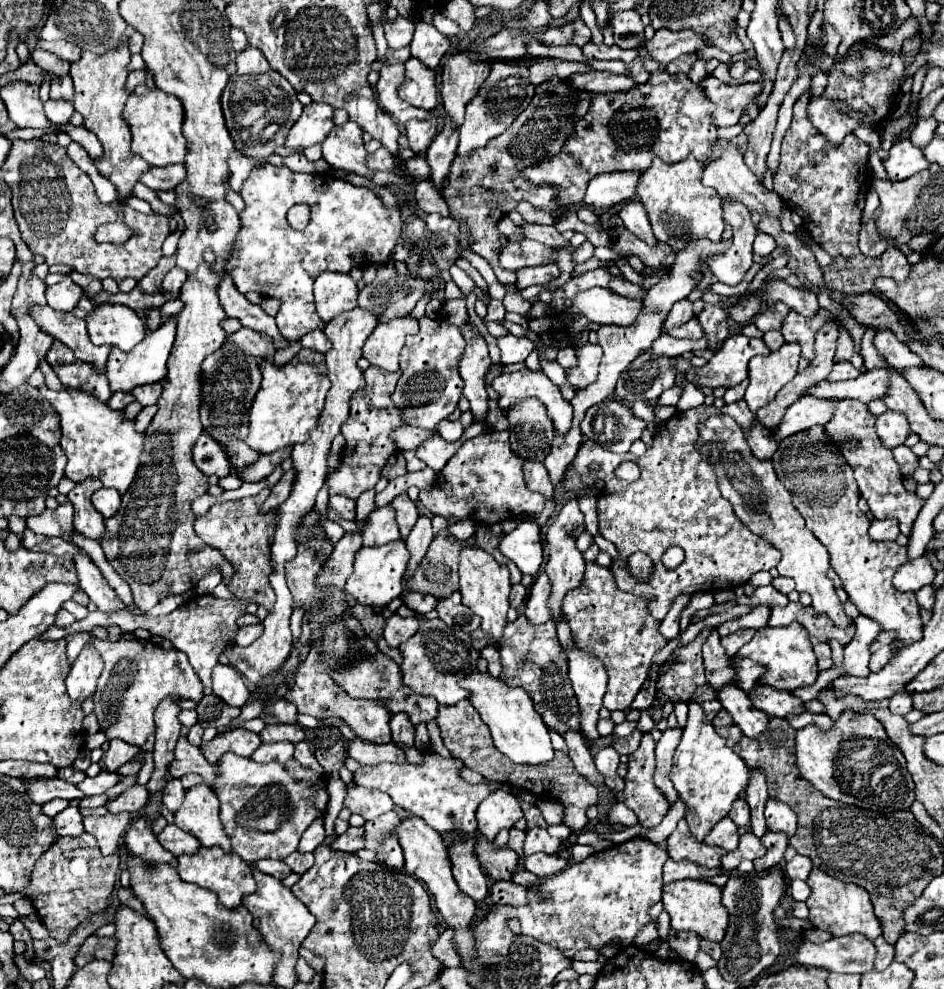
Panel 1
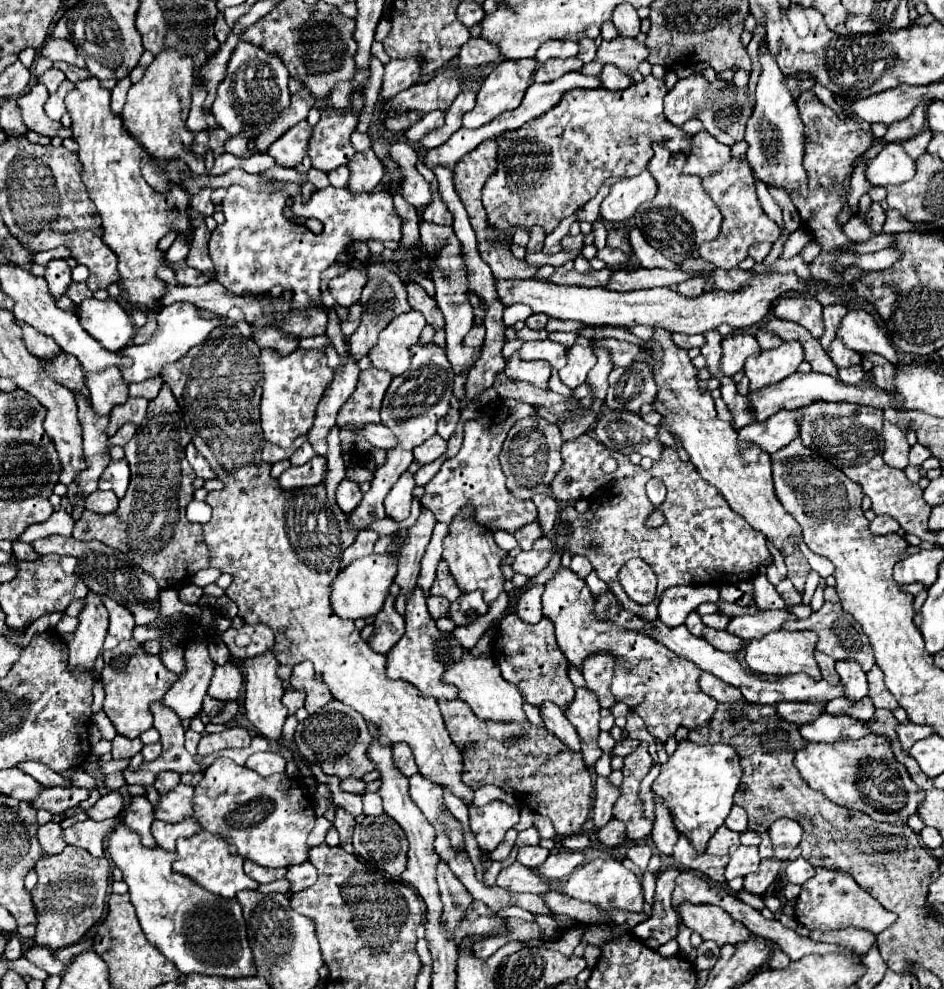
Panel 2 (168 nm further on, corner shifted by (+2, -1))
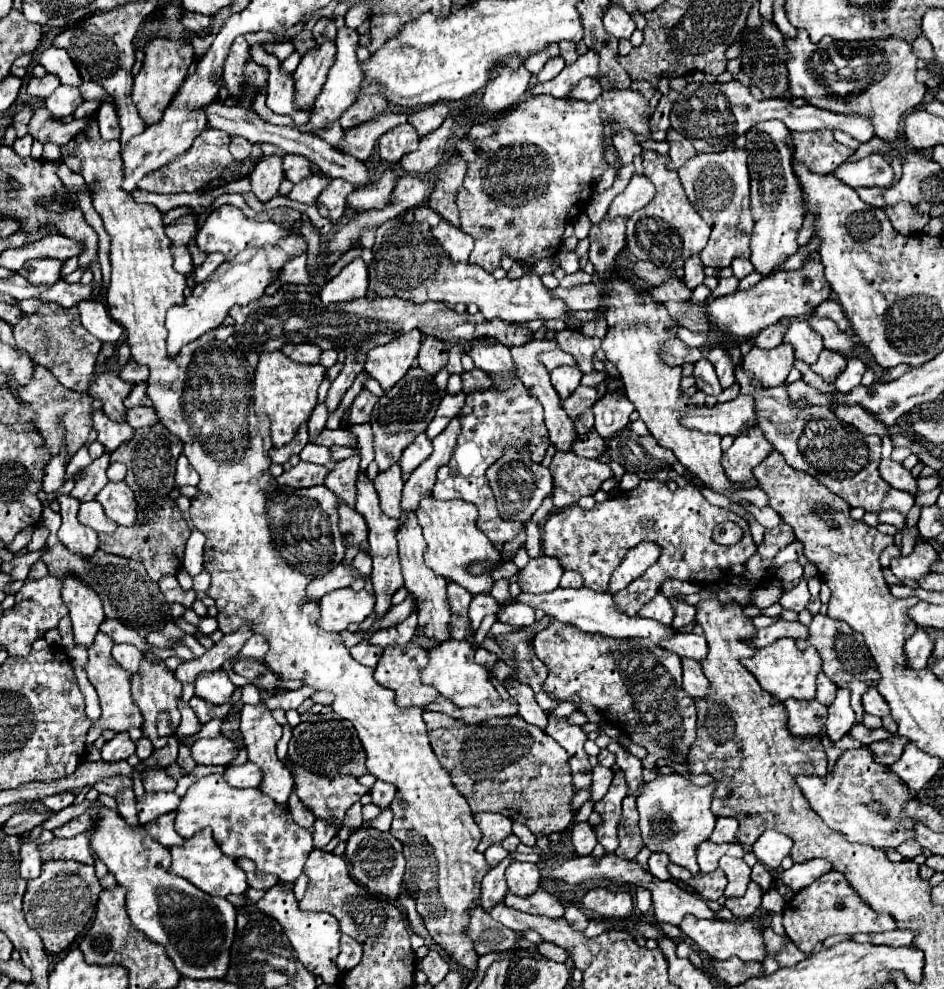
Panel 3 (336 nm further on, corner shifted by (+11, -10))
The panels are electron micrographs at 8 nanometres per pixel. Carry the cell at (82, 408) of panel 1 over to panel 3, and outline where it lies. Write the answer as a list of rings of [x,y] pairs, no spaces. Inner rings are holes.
[[[106,483],[106,487],[98,493],[96,501],[102,503],[106,515],[118,525],[134,525],[136,523],[136,501],[132,489],[124,483]]]

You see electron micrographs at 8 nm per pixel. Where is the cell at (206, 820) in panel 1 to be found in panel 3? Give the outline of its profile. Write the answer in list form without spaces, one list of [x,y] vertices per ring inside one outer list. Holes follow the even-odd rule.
[[[144,793],[136,805],[140,825],[156,821],[164,813],[176,811],[178,803],[180,803],[180,797],[176,793]]]

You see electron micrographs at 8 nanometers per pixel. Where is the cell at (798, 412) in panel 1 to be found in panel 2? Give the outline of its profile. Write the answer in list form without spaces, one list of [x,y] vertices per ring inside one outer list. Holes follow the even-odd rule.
[[[787,410],[777,412],[765,422],[747,424],[745,428],[739,430],[739,452],[743,452],[747,444],[757,444],[767,454],[781,450],[783,446],[797,438],[799,428],[795,428],[795,420],[799,420],[799,412]]]

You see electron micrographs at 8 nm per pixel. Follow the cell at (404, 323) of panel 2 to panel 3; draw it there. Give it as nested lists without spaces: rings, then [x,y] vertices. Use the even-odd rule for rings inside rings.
[[[412,329],[368,351],[366,373],[374,377],[384,391],[392,389],[410,369],[420,347],[420,331]]]

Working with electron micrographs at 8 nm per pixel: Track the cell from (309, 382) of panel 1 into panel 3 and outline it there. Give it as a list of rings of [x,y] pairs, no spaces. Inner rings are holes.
[[[260,353],[260,363],[254,375],[254,403],[256,411],[270,419],[270,435],[274,447],[290,443],[302,423],[308,421],[318,403],[318,385],[326,369],[322,365],[300,365],[290,361],[284,353]]]

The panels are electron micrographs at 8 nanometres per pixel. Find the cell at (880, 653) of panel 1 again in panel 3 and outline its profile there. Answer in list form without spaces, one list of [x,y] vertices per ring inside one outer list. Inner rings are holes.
[[[870,687],[864,695],[862,695],[862,707],[866,713],[870,715],[878,715],[878,717],[886,717],[890,713],[884,697],[876,691],[876,687]]]

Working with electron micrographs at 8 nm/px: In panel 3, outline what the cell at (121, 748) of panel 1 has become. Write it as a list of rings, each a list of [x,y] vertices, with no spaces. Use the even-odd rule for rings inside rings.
[[[118,733],[114,739],[106,741],[106,745],[102,747],[102,759],[108,763],[122,761],[134,755],[134,751],[136,751],[136,745],[130,741],[130,737],[126,733]]]

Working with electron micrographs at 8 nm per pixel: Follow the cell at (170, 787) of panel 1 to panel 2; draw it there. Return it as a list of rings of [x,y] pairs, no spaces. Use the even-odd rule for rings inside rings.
[[[165,770],[165,772],[159,772],[153,786],[157,788],[159,794],[163,794],[163,792],[169,792],[171,788],[175,788],[177,784],[179,784],[179,774],[173,770]]]

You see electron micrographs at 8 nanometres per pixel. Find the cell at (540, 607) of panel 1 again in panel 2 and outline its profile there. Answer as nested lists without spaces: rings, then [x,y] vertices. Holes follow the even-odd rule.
[[[529,586],[527,590],[523,590],[523,594],[517,598],[517,604],[515,604],[515,614],[523,620],[523,622],[529,622],[529,624],[537,624],[541,618],[543,618],[543,612],[541,612],[541,596],[543,596],[543,586]]]

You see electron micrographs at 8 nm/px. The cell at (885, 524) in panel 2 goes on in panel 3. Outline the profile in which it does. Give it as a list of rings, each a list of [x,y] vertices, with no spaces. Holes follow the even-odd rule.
[[[882,511],[878,515],[878,523],[890,523],[890,525],[896,525],[896,529],[902,529],[902,521],[904,517],[896,511]]]

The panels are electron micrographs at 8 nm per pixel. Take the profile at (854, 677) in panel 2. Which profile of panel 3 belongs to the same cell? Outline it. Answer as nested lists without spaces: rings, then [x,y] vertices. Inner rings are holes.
[[[838,689],[834,703],[828,707],[828,721],[826,721],[826,735],[832,741],[838,741],[848,733],[848,729],[854,725],[856,713],[850,707],[850,691]]]

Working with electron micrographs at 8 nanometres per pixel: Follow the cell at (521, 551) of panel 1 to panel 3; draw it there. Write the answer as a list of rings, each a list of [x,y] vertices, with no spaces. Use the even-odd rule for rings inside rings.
[[[540,555],[518,571],[518,585],[524,593],[548,593],[558,587],[562,573],[564,569],[554,557]]]

